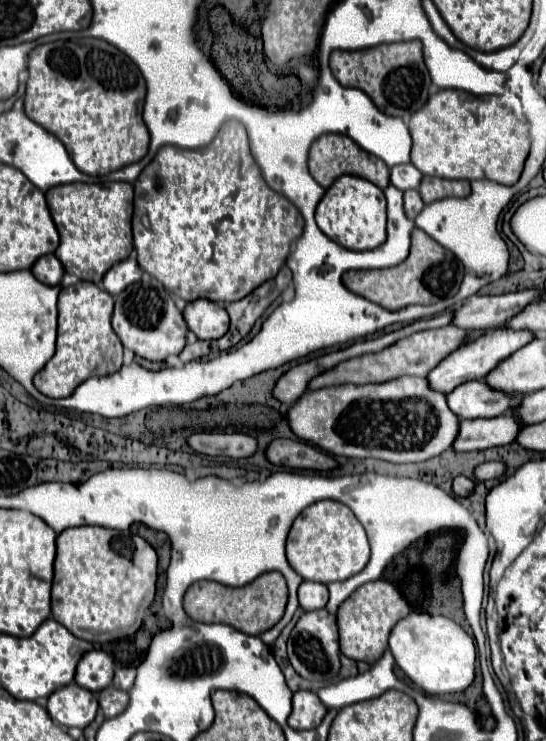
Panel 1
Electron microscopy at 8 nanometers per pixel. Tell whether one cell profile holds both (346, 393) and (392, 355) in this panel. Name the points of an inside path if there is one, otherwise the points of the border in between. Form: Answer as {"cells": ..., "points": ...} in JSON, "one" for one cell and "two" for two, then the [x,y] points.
{"cells":"two","points":[[306,391],[320,390],[329,386],[348,383],[358,385],[385,383],[402,378],[403,376],[426,377]]}

